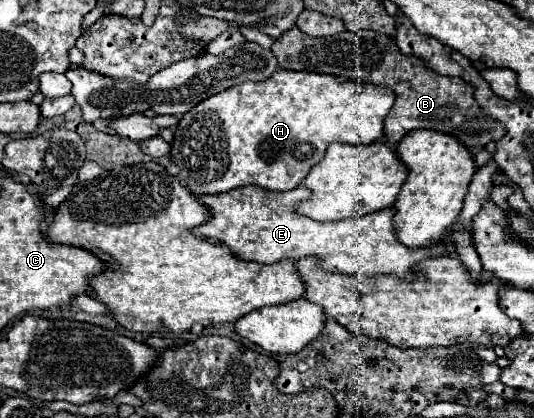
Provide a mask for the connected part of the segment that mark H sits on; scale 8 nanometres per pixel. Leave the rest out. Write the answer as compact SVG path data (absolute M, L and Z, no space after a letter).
M279 69L269 79L241 83L207 97L185 113L177 123L169 159L193 195L217 195L243 185L259 185L269 191L289 191L301 185L303 177L319 163L329 143L369 145L383 133L383 117L391 109L395 93L385 85L359 83L323 73L299 73Z

